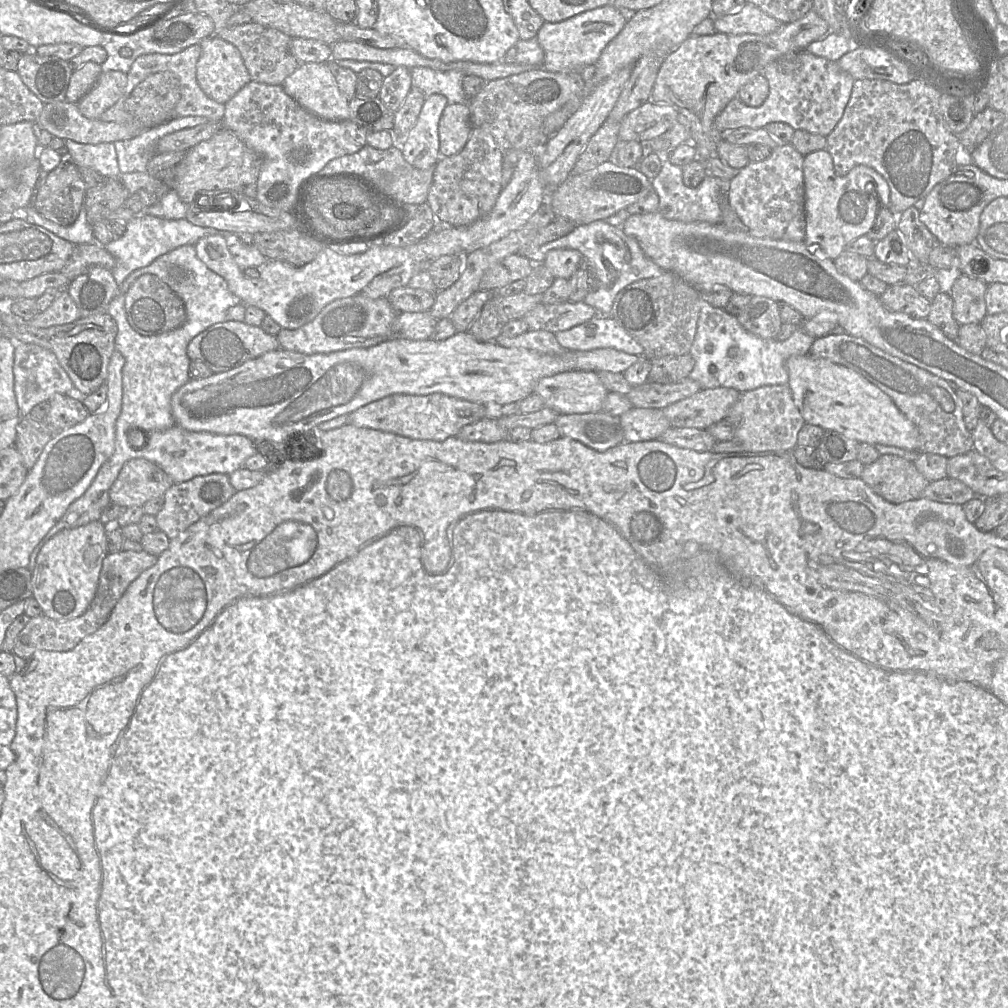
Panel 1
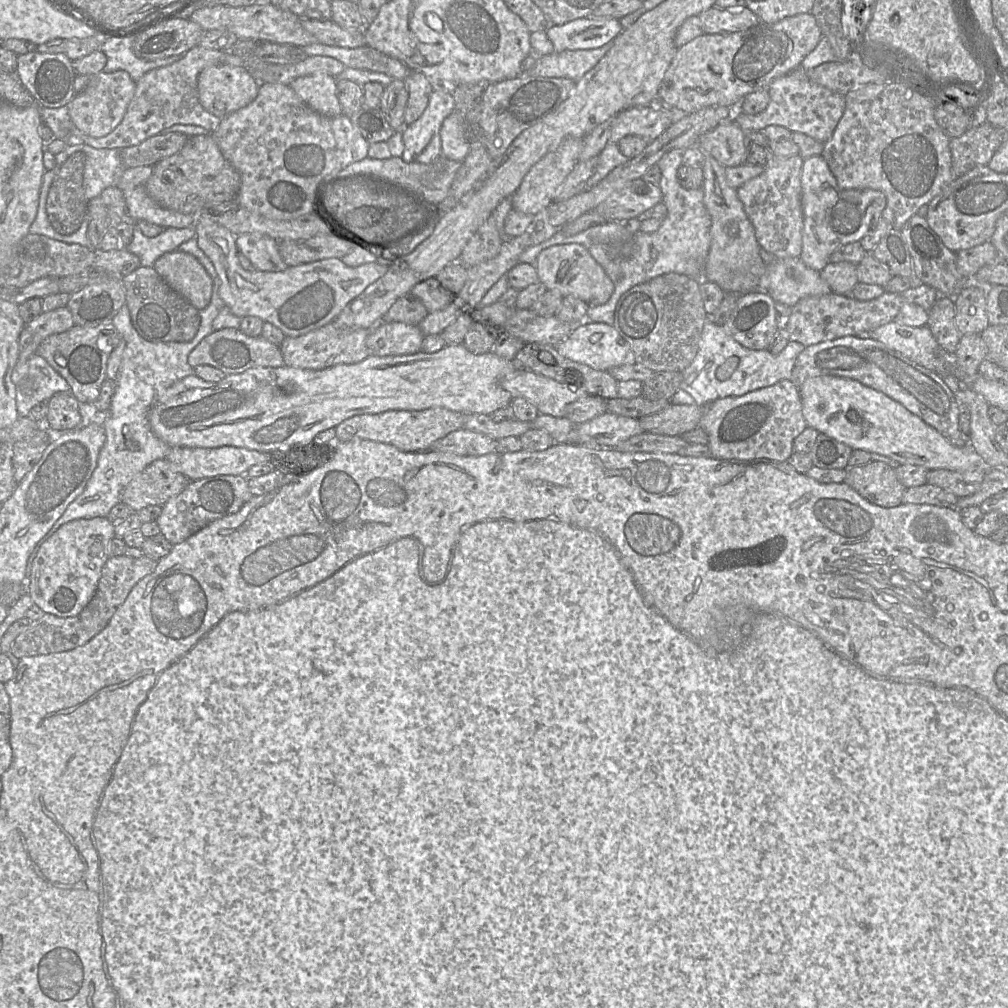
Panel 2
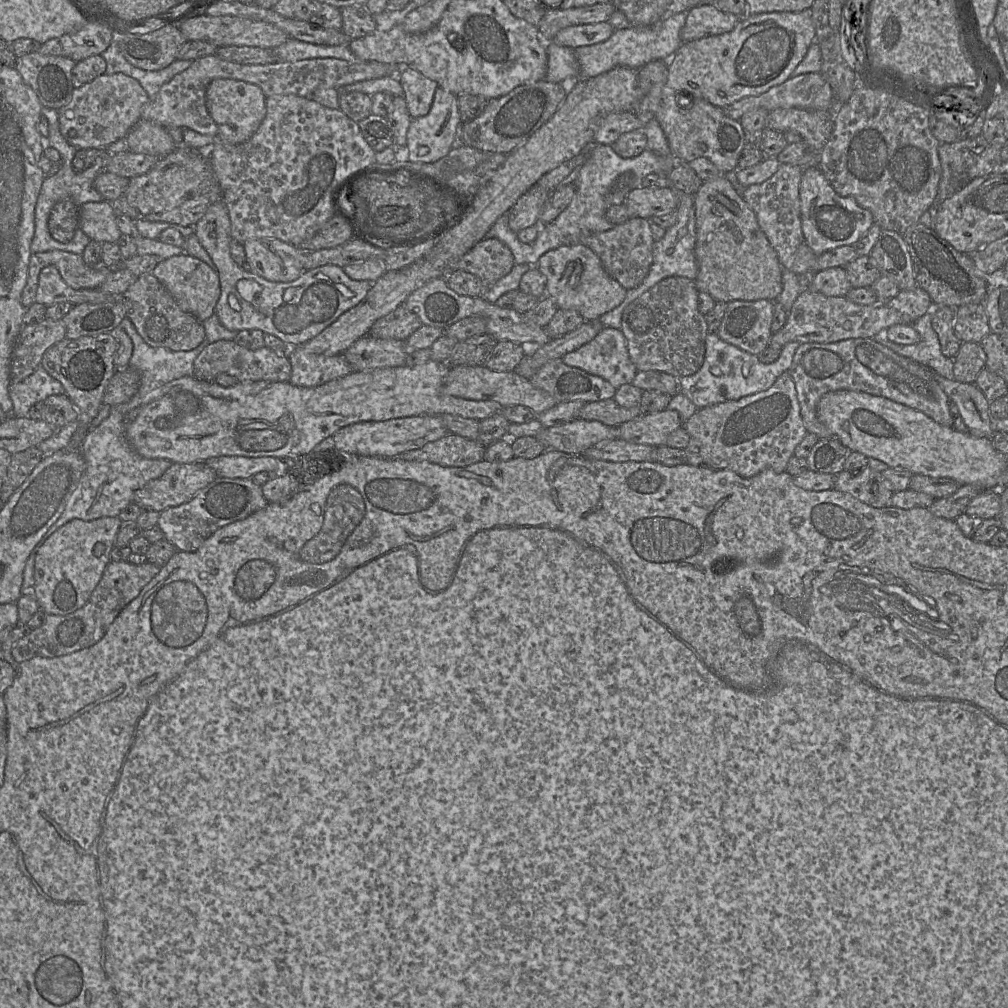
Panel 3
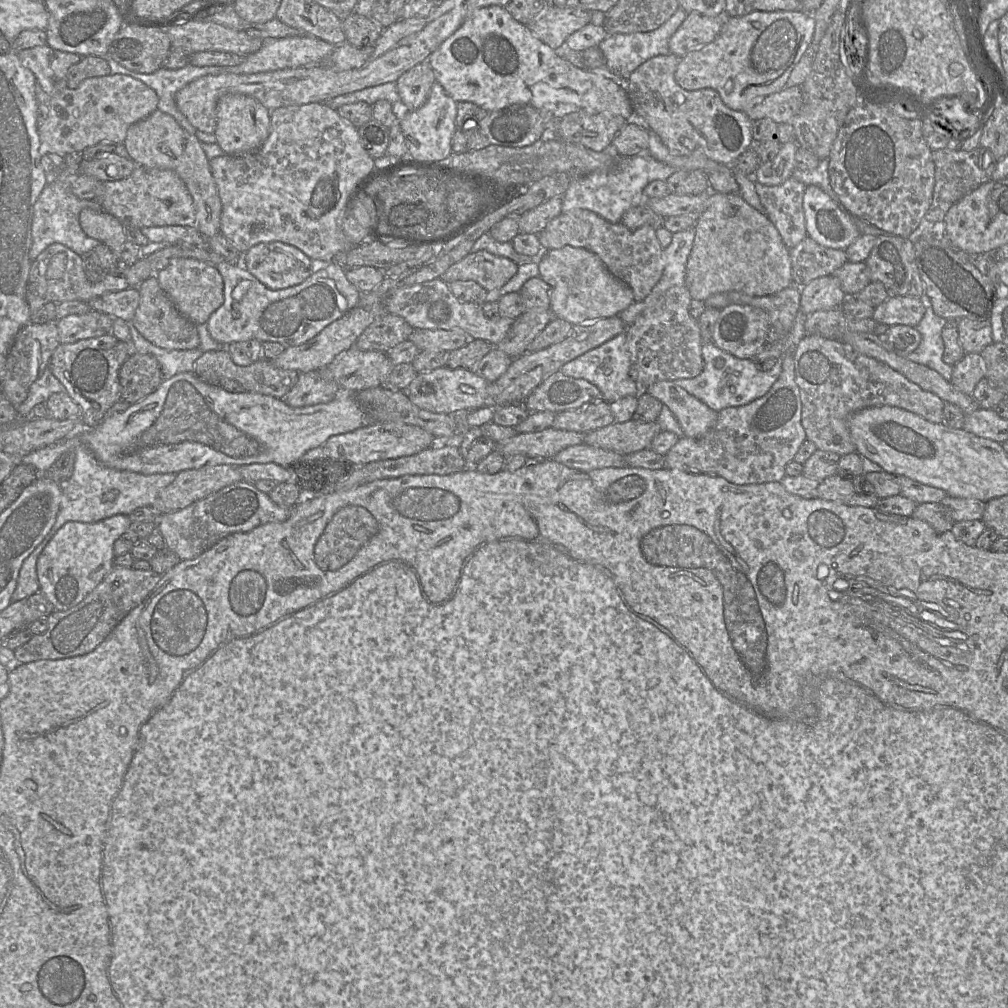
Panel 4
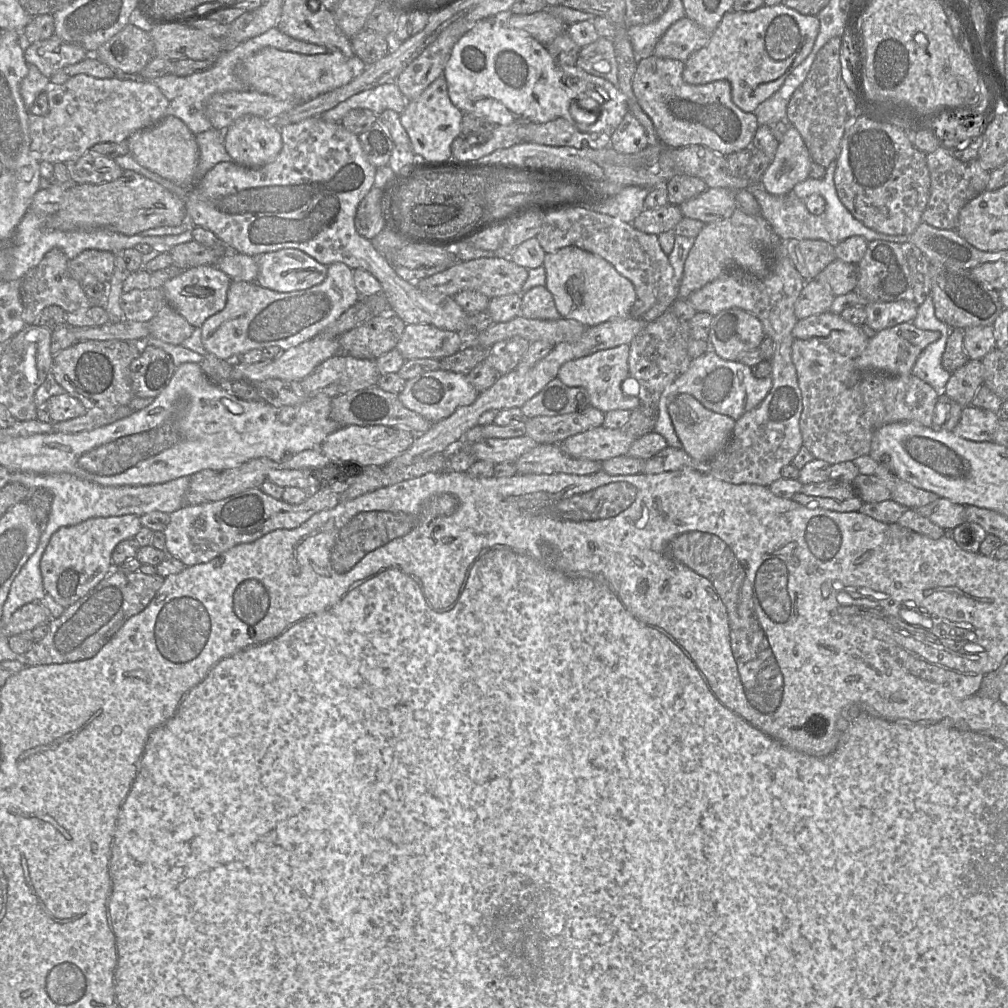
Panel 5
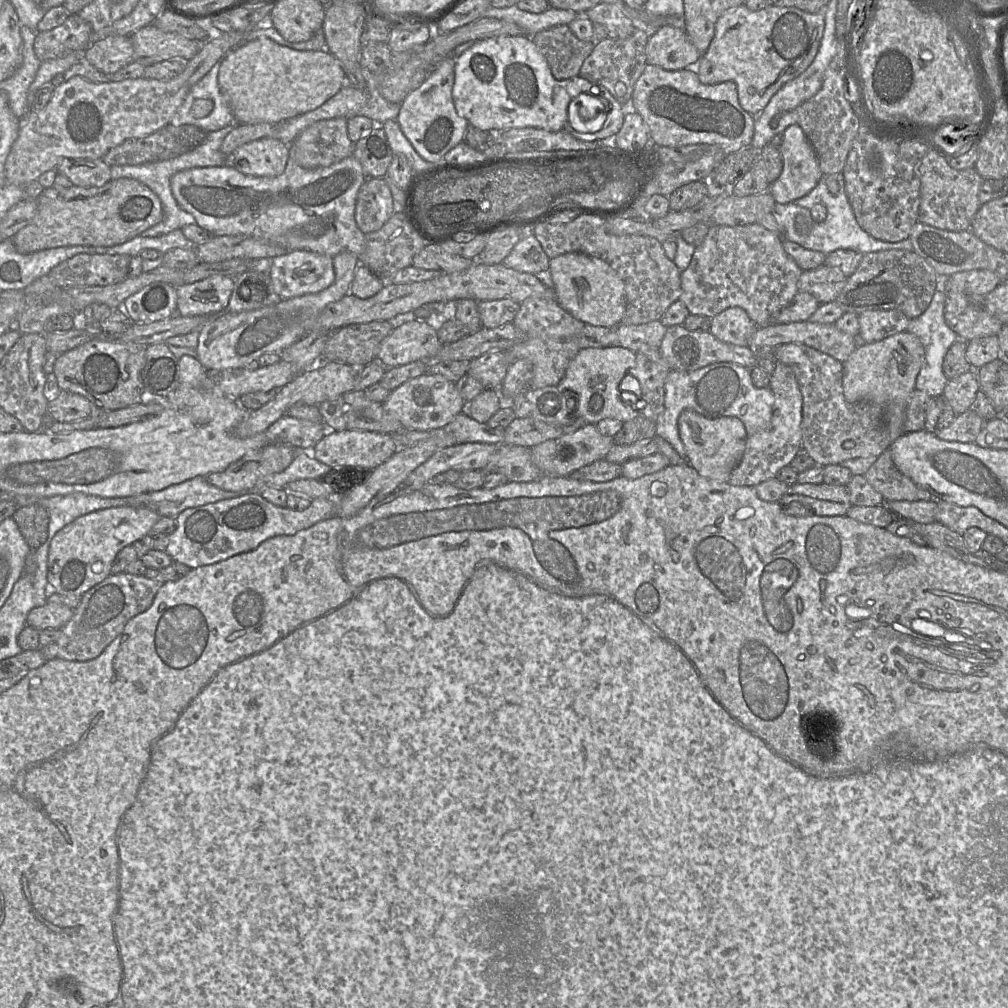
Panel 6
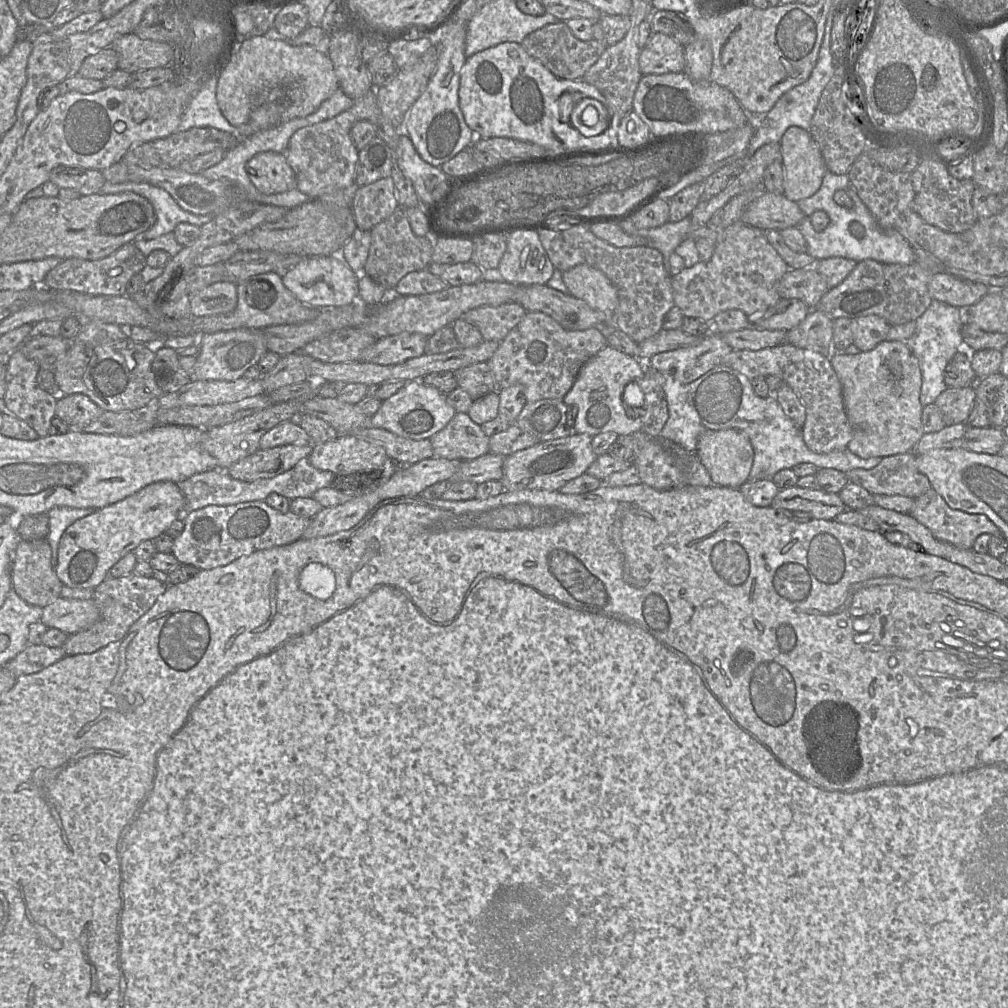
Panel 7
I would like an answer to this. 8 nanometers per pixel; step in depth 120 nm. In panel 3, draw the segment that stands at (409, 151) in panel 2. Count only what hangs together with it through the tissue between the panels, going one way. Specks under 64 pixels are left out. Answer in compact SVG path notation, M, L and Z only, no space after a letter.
M437 86L430 111L410 122L406 137L409 161L432 163L446 156L455 144L458 144L459 126L457 96Z

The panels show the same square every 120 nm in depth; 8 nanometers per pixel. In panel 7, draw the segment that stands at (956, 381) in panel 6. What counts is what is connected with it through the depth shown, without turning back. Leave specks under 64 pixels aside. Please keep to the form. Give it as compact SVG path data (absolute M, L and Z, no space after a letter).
M975 386L947 387L935 400L943 413L946 426L965 423L975 403Z

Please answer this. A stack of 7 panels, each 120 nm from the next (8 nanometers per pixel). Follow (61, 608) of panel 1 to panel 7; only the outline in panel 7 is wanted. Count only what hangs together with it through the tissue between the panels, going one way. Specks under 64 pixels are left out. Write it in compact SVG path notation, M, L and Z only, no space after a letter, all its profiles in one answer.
M151 483L126 498L84 516L63 532L55 572L64 586L94 589L108 577L109 569L141 542L162 534L185 512L185 497L177 483Z

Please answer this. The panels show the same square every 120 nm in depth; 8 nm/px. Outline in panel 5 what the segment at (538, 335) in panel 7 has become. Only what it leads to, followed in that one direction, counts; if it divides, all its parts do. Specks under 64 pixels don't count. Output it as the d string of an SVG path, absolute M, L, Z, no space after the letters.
M536 286L521 294L520 315L529 319L558 320L561 318L553 296L545 286Z

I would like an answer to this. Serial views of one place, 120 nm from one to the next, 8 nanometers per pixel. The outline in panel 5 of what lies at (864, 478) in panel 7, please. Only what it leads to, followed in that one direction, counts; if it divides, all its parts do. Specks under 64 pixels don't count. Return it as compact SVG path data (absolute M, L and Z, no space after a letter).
M878 463L874 475L888 488L891 499L908 509L926 506L939 498L937 494L899 478L883 463Z

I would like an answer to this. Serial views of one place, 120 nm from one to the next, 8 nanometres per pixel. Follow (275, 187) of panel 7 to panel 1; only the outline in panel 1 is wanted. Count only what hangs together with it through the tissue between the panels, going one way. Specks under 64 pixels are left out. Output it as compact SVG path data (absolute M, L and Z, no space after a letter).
M213 35L200 41L201 55L196 64L196 79L202 91L218 103L226 104L251 77L239 50L231 43Z

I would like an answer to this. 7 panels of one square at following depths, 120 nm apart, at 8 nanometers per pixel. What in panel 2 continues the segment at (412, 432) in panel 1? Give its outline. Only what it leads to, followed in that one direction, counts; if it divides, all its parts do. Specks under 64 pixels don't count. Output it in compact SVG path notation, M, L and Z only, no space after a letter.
M429 408L429 409L425 409L425 410L419 410L419 411L390 410L390 411L386 411L386 412L379 413L379 414L361 414L361 415L356 415L356 416L350 417L335 427L335 429L336 429L336 440L335 441L336 442L347 442L347 441L359 438L359 439L364 439L364 440L371 440L371 441L375 441L375 442L390 444L390 445L395 446L396 448L398 448L399 450L401 450L403 452L425 451L425 450L429 450L435 441L445 437L447 434L449 434L455 430L464 428L466 415L471 415L471 414L463 414L463 413L455 412L452 410L445 409L445 408Z

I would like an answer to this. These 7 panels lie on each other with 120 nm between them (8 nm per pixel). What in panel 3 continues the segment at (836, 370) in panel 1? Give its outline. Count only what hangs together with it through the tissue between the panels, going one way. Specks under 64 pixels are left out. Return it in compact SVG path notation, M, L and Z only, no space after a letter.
M851 390L830 392L820 399L817 416L850 451L881 460L891 468L909 470L914 475L951 478L961 486L971 484L982 490L991 490L998 489L998 478L1007 467L1007 456L994 447L991 438L976 437L968 432L942 426L923 412L885 397Z

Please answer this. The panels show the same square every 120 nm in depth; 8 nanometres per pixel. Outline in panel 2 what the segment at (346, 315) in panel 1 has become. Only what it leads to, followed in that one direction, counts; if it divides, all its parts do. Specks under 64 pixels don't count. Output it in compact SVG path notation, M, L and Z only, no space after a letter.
M332 323L308 332L307 334L286 336L279 346L285 365L300 369L323 370L340 364L355 364L367 358L369 350L366 339L371 329L342 330Z

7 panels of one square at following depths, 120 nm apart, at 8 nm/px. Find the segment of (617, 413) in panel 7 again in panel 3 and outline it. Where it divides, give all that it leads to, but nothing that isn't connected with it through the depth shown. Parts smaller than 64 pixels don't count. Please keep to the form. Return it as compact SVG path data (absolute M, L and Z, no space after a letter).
M603 327L590 342L562 358L571 367L602 377L615 389L632 384L637 368L632 362L620 329Z

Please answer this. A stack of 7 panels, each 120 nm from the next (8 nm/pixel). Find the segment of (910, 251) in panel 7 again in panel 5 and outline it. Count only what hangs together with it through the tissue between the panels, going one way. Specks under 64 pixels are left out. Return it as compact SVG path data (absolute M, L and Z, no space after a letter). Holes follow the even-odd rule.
M836 161L830 163L822 179L807 178L796 184L793 190L784 196L769 194L761 184L751 184L748 190L757 200L761 208L761 216L771 225L773 231L782 241L790 239L823 240L833 246L852 236L863 236L868 242L885 240L895 243L911 242L911 235L888 235L866 227L862 222L853 217L838 197L834 183ZM812 195L821 195L826 201L826 209L821 215L813 215L807 209L804 200Z

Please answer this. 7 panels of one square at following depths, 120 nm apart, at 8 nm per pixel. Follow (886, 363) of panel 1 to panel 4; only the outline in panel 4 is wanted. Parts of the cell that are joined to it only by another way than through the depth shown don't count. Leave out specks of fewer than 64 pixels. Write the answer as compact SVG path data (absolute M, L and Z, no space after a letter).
M807 334L794 351L795 381L799 388L802 404L801 424L806 439L813 442L817 449L834 452L840 456L856 452L851 437L848 420L856 412L869 407L894 406L913 412L925 420L942 424L944 401L937 395L923 390L887 364L853 350L840 340L827 339L817 334Z

